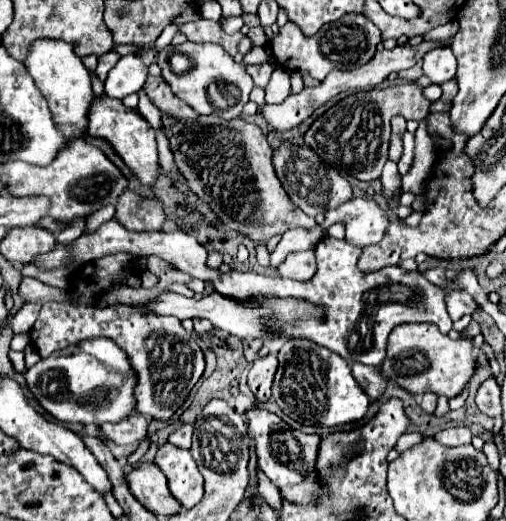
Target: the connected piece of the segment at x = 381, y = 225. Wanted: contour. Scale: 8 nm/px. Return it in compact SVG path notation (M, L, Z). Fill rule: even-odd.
M353 198L329 210L323 222L319 222L319 230L325 232L333 222L345 222L347 228L345 240L361 248L369 244L377 244L389 226L387 212L381 210L377 202L367 198Z

